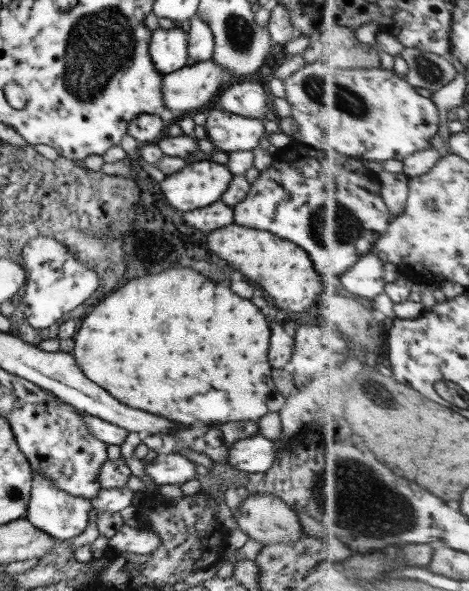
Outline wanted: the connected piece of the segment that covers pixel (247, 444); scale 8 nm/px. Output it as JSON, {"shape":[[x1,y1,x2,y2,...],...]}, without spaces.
{"shape":[[261,435,238,440,227,453,227,463,245,473,265,473,275,459,276,444]]}

